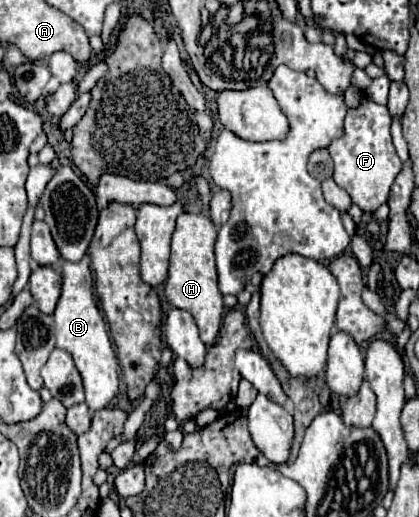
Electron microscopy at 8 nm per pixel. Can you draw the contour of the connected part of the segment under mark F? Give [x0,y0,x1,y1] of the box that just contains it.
[329,98,401,212]

